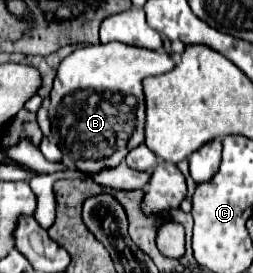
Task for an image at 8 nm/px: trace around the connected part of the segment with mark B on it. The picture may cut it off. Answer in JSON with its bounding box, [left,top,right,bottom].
[49,42,175,172]

